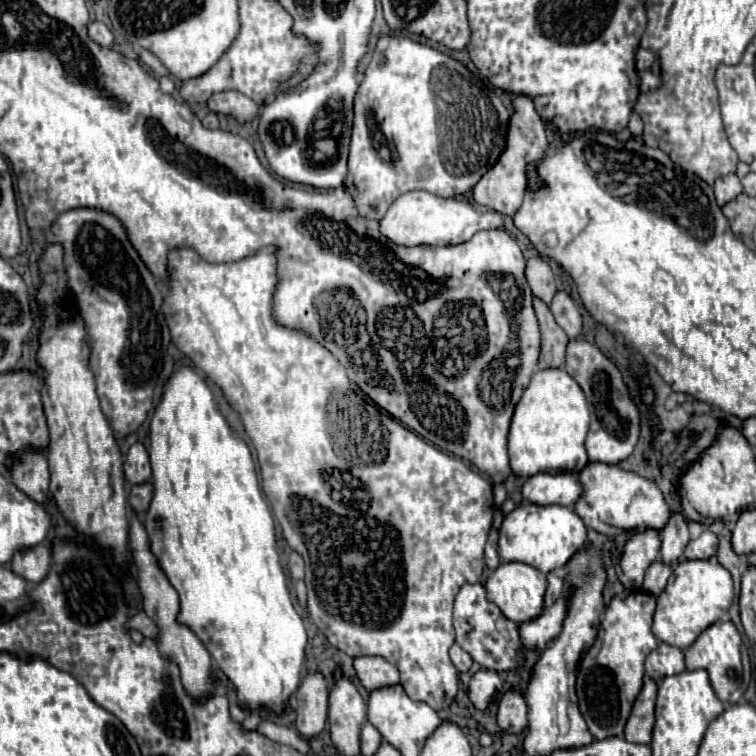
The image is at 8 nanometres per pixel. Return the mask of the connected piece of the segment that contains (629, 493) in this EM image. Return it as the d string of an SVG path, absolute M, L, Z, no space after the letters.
M590 462L580 472L580 482L584 484L584 494L574 504L578 516L586 522L588 528L594 528L602 534L616 534L616 532L638 532L646 528L662 530L670 516L670 506L666 504L664 494L656 486L656 482L646 480L634 472L626 472L618 466Z

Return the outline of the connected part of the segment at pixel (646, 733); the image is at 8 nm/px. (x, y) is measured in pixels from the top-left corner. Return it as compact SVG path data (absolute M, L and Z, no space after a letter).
M644 678L644 686L632 706L630 718L626 722L626 740L634 744L650 744L654 728L654 702L656 702L656 682Z

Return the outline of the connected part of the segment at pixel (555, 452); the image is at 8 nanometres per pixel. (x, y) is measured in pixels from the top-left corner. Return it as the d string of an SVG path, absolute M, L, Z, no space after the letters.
M542 370L536 372L530 380L530 386L524 390L520 402L514 408L514 416L510 422L508 434L508 450L510 450L510 468L516 476L534 476L538 472L580 472L588 464L586 456L586 434L590 424L590 412L584 398L582 388L570 374L562 370Z

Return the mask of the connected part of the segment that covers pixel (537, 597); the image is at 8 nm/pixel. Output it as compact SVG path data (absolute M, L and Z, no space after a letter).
M506 562L500 564L486 580L488 598L502 610L502 614L512 622L526 622L536 618L544 610L544 592L546 592L546 574L536 570L534 566L522 562Z

